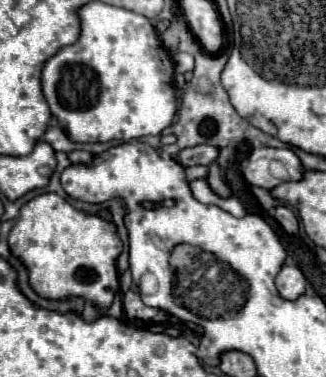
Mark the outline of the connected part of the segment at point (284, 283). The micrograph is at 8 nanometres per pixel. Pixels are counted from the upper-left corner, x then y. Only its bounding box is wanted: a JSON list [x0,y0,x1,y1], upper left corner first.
[276,265,306,299]

